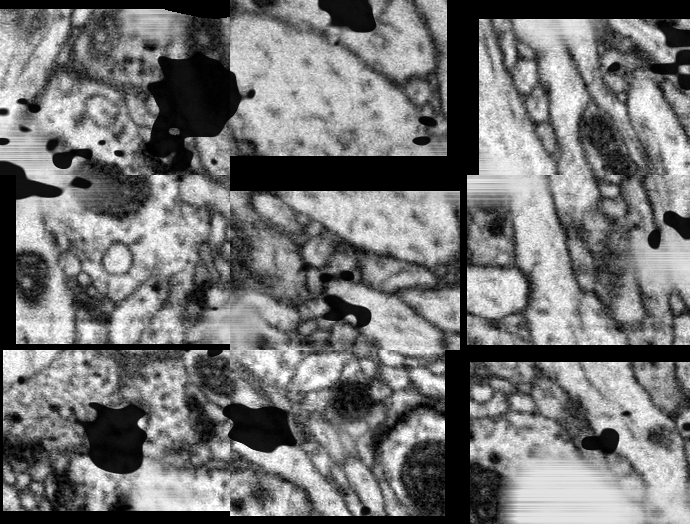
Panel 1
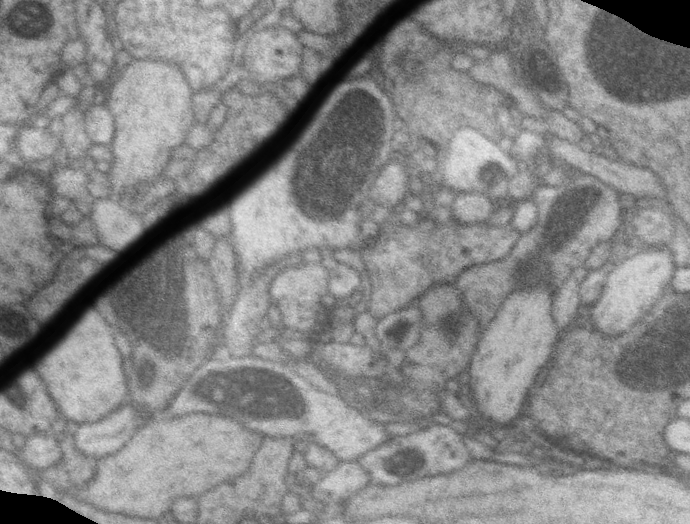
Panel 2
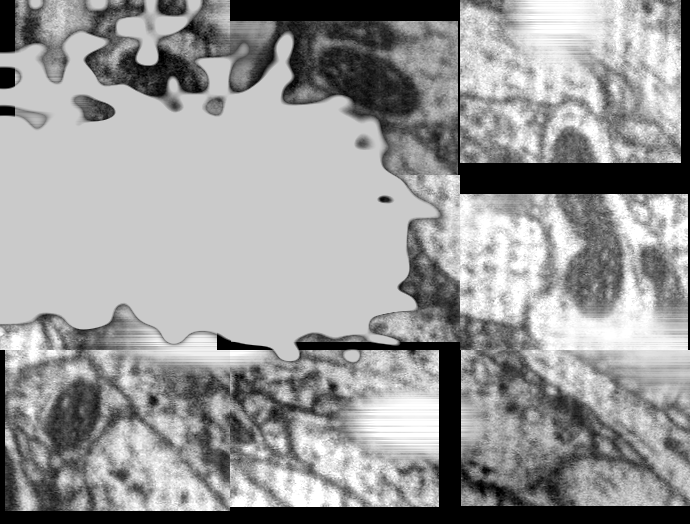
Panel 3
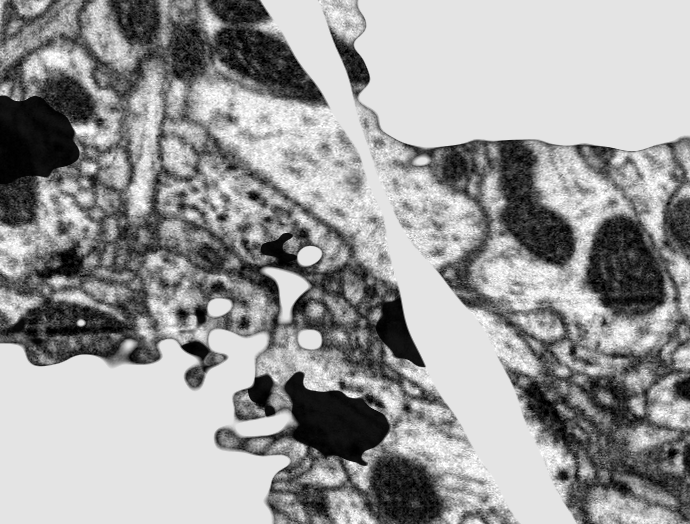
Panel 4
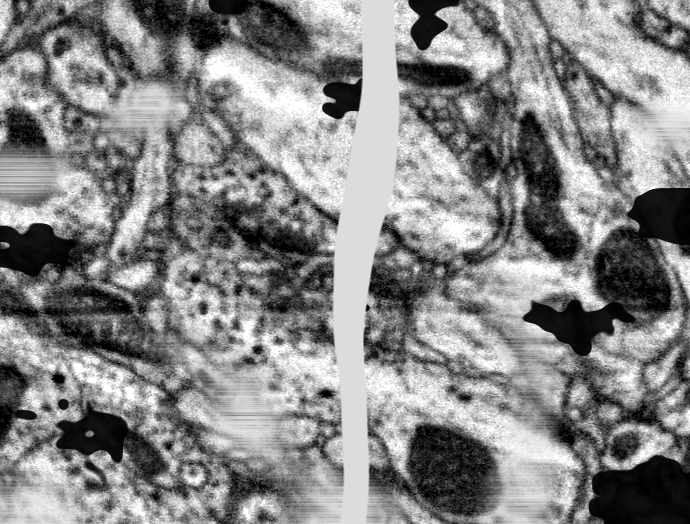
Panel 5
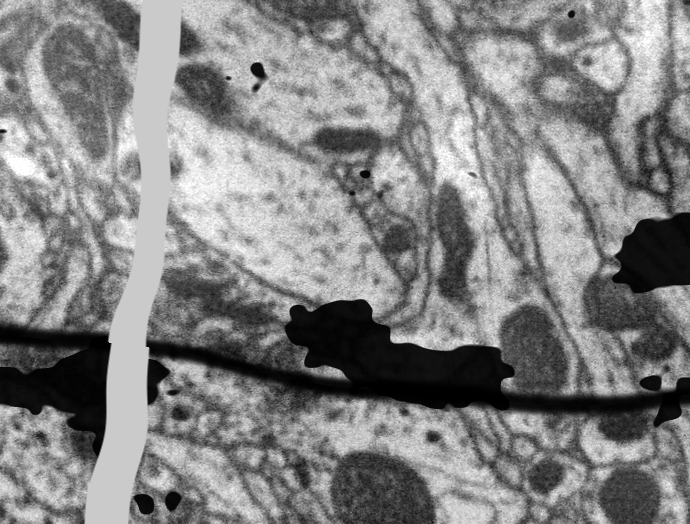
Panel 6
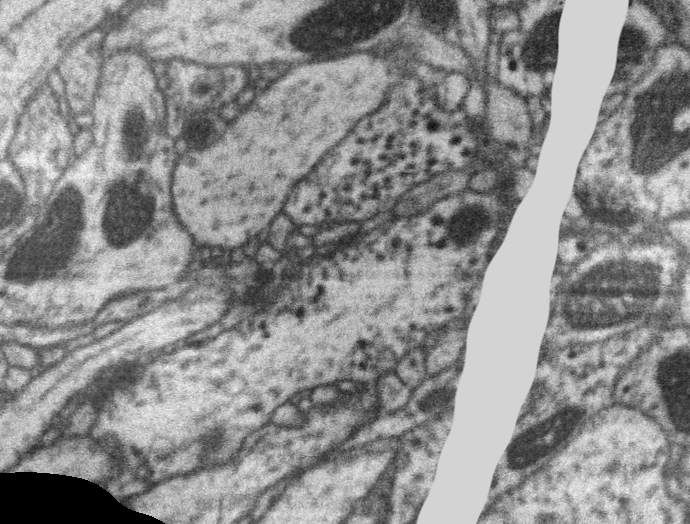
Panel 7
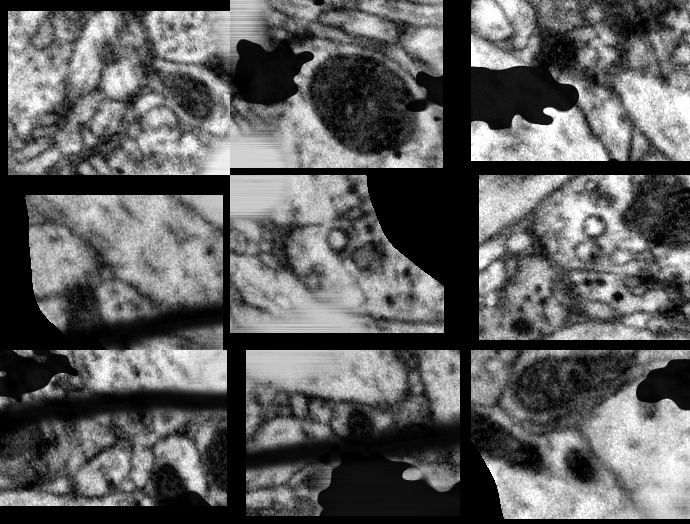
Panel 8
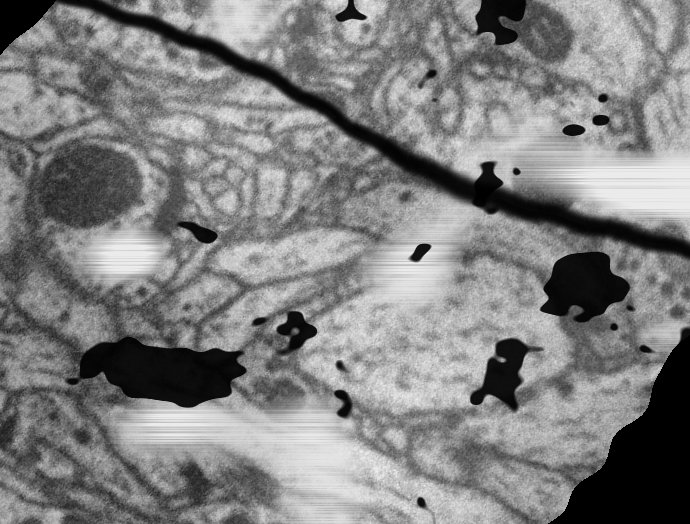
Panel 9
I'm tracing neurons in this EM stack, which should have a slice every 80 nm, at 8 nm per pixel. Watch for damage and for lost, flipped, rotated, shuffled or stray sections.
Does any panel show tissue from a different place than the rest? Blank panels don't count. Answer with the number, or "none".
2

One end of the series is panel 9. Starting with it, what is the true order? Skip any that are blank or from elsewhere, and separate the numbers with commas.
9, 1, 8, 6, 5, 4, 7, 3

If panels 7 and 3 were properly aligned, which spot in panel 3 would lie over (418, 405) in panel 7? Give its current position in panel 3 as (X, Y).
(253, 435)

